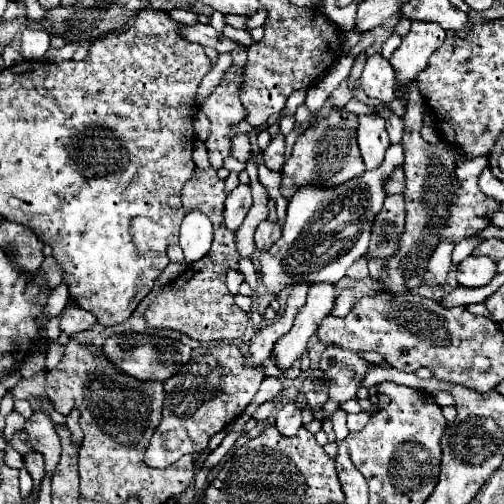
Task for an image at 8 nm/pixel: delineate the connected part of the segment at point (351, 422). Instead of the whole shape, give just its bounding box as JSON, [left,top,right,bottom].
[347,412,369,432]

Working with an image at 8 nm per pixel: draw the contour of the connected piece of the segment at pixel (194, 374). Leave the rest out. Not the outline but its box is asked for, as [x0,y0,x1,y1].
[145,342,263,468]

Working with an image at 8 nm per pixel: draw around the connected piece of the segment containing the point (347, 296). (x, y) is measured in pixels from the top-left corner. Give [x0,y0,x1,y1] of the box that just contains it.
[331,288,355,316]

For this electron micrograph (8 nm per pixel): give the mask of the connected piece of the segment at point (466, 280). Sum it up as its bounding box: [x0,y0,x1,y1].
[455,256,495,288]

